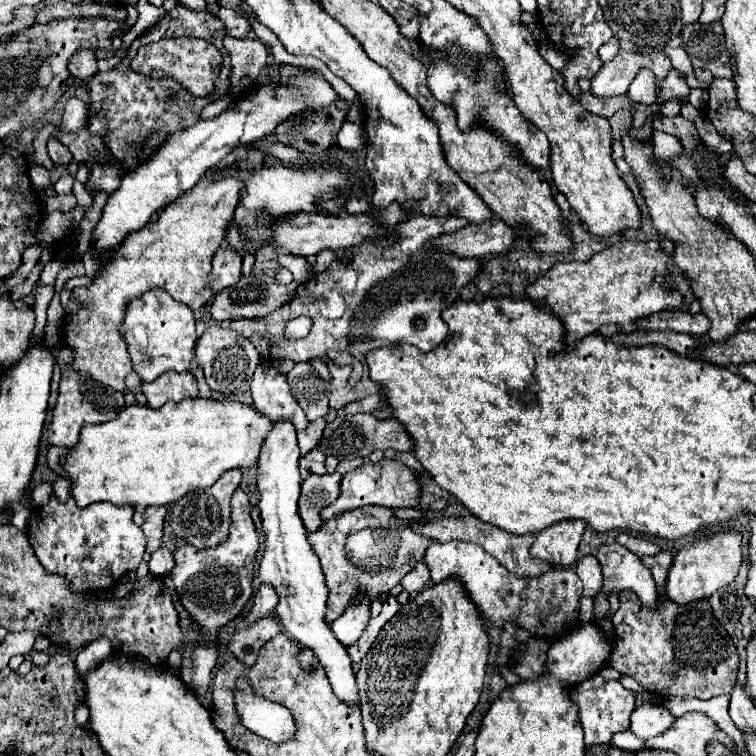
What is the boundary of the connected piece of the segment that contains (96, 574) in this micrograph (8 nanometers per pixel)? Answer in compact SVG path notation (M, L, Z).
M52 498L46 506L36 508L30 516L28 538L48 574L64 576L72 592L98 592L118 584L122 576L136 570L144 558L146 536L132 522L134 506L114 506L108 502L76 508L74 500L60 504Z

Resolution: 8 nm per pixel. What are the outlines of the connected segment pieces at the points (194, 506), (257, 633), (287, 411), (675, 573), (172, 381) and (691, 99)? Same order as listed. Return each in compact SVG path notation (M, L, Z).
M232 468L224 472L210 488L188 492L172 506L172 512L166 522L166 534L172 536L174 540L192 542L196 548L210 548L222 544L228 538L228 528L230 528L230 498L234 490L240 486L240 482L242 482L242 472Z
M272 616L270 618L262 618L262 620L254 622L254 624L248 624L238 634L234 634L228 648L238 660L242 660L244 664L252 666L256 656L258 656L258 650L268 640L272 640L276 634L280 634L280 622L274 620Z
M262 364L256 368L250 384L254 408L270 420L288 418L296 430L304 430L308 426L308 418L302 408L296 404L290 386L286 384L286 376L280 374L272 364Z
M722 530L698 540L692 540L682 546L682 550L674 556L668 580L666 580L666 592L668 598L676 604L688 604L702 598L710 598L718 588L732 582L740 570L742 562L742 534L738 530Z
M166 372L164 376L160 376L160 380L142 384L142 392L150 408L160 408L168 400L180 402L184 398L196 398L198 386L196 386L196 378L190 372L182 372L182 374Z
M691 89L690 95L688 96L688 102L696 109L702 109L704 103L709 99L707 90L704 89Z

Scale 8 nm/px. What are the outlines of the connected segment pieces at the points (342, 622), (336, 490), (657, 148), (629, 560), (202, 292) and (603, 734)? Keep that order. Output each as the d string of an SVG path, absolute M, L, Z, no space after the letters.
M358 596L356 600L352 600L352 602L358 602L358 604L350 604L344 612L342 612L342 616L338 618L338 620L334 620L332 622L332 632L336 634L336 638L344 644L344 646L352 646L358 638L360 638L360 634L364 632L364 628L366 628L366 624L368 624L368 620L370 620L370 606L368 604L364 604L364 602L368 602L368 598L366 596Z
M324 474L324 476L310 476L302 482L298 512L304 522L306 532L318 532L322 526L320 512L322 508L330 506L340 496L340 480L342 474Z
M654 132L654 144L652 144L652 154L656 156L654 160L668 160L672 154L678 152L680 152L680 142L676 138L664 132Z
M618 542L602 544L598 554L598 562L604 570L604 586L596 596L596 612L594 618L606 618L608 614L608 592L612 590L632 590L638 594L644 606L654 608L658 602L658 588L652 578L652 572L644 566L644 562L632 554L628 548Z
M206 172L192 192L182 194L160 210L154 224L146 224L140 232L132 232L92 284L74 288L74 294L84 308L66 316L62 342L74 350L76 372L90 374L94 380L112 386L114 390L124 390L124 378L132 372L132 362L120 336L120 324L130 298L142 296L152 288L164 288L190 310L200 310L214 298L212 292L208 292L206 282L212 268L210 262L224 240L224 222L232 216L242 188L242 180L212 180L210 172Z
M596 674L596 676L590 676L588 680L584 680L582 684L574 686L570 690L570 696L576 700L576 704L580 708L580 720L582 720L582 728L584 728L586 746L608 744L616 732L630 728L630 714L636 708L636 704L634 704L636 696L634 696L634 692L626 690L618 680L604 680L600 674Z

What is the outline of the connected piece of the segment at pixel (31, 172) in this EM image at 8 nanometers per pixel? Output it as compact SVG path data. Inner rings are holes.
M38 164L31 166L28 169L28 176L36 188L46 188L50 184L50 174L44 166L38 166Z

